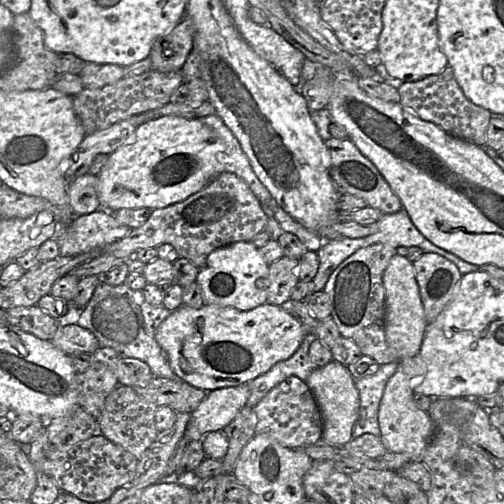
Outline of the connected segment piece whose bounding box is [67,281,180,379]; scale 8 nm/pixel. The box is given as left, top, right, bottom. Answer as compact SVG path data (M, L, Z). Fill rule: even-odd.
M101 281L85 307L75 318L67 323L73 323L89 330L98 339L101 347L110 347L121 356L137 358L150 367L155 377L180 379L171 368L166 352L155 338L158 326L170 315L171 311L162 306L150 305L141 290L133 290L124 283L111 286Z

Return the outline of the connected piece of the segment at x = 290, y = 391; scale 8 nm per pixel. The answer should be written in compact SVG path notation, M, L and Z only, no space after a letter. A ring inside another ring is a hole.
M291 376L253 408L257 417L256 434L266 434L287 448L302 448L322 439L323 420L318 403L306 381Z

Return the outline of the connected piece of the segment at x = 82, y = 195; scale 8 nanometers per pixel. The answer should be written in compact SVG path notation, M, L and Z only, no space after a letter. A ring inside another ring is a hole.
M86 173L68 184L69 204L76 216L100 209L98 176Z

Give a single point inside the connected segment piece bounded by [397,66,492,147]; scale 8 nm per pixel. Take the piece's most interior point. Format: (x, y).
(437, 98)

